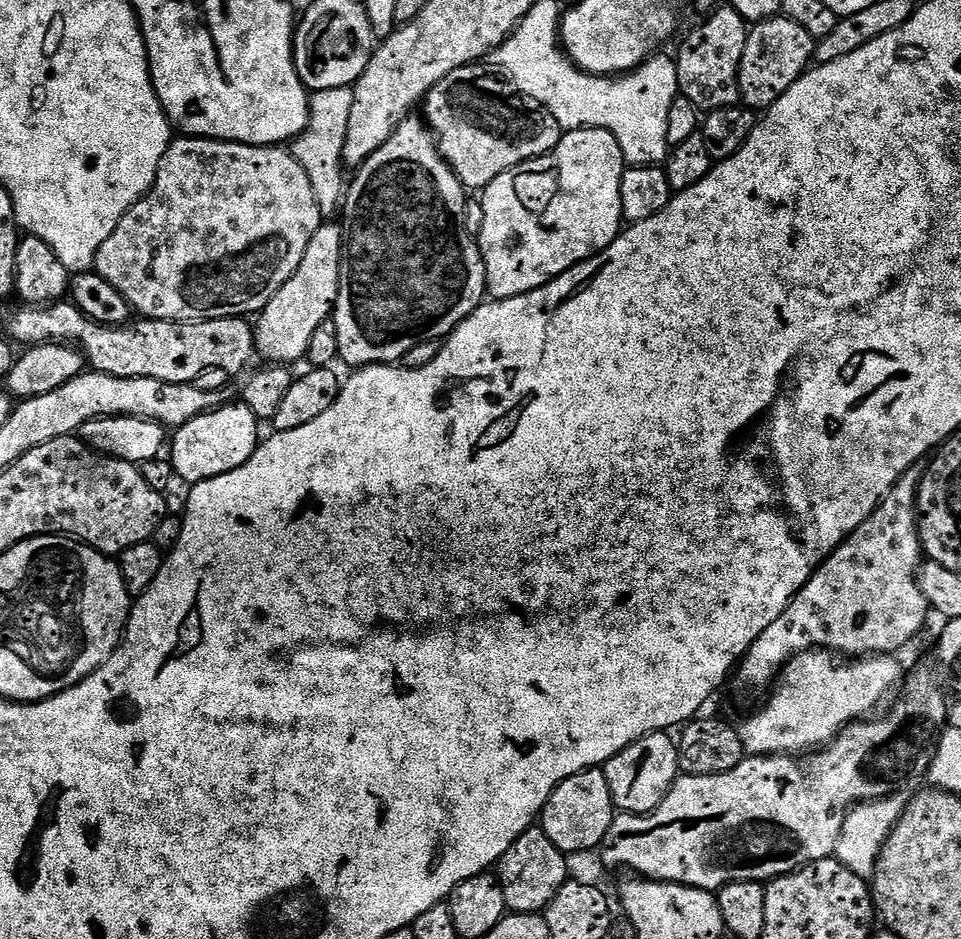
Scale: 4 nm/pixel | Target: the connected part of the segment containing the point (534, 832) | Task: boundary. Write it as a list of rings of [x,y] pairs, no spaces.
[[[533,826],[524,831],[494,868],[494,875],[502,886],[502,898],[506,898],[507,911],[512,914],[543,913],[570,879],[568,860],[569,857],[546,838],[543,828]]]

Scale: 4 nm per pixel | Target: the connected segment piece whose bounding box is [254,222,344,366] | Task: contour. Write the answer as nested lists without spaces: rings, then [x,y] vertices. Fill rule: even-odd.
[[[336,222],[321,223],[314,238],[310,238],[310,246],[306,246],[306,254],[302,254],[298,270],[294,270],[290,279],[258,314],[257,320],[260,321],[255,321],[256,352],[273,365],[292,366],[295,360],[304,360],[309,355],[314,332],[335,313],[340,293],[344,234],[339,223],[332,223]]]

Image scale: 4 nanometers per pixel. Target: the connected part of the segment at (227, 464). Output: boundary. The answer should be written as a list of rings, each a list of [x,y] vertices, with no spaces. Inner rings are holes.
[[[229,402],[210,412],[204,412],[198,418],[186,422],[175,429],[170,440],[170,459],[174,470],[186,478],[190,485],[202,482],[206,478],[218,478],[230,470],[238,470],[254,454],[257,444],[261,443],[261,425],[256,415],[243,402]]]

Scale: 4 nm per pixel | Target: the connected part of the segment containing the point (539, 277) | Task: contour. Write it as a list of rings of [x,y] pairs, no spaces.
[[[579,128],[573,132],[565,131],[558,146],[546,155],[498,174],[498,178],[482,190],[484,217],[478,243],[486,266],[487,295],[492,300],[525,296],[610,246],[622,231],[622,178],[625,171],[624,155],[614,134],[601,128]]]

